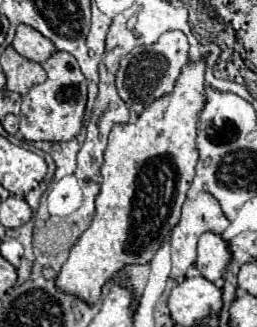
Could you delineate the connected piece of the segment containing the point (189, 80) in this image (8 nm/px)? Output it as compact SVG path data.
M204 60L188 62L180 78L176 80L172 94L166 94L154 100L150 106L146 106L136 122L116 124L112 128L100 172L102 182L100 182L100 194L96 196L96 214L90 228L78 238L78 242L70 250L70 256L56 278L58 292L66 292L70 296L86 300L86 304L94 304L102 294L102 286L108 280L112 280L124 266L152 262L152 258L160 248L160 242L166 240L170 230L178 224L180 208L186 200L186 190L190 188L190 182L194 178L194 168L198 162L196 118L202 106L204 106Z

